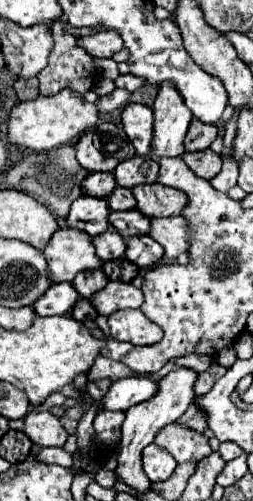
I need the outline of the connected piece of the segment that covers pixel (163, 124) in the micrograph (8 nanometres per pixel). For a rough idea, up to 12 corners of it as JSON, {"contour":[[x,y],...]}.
{"contour":[[162,83],[154,101],[152,159],[184,153],[194,115]]}

